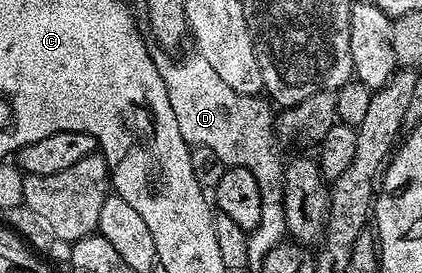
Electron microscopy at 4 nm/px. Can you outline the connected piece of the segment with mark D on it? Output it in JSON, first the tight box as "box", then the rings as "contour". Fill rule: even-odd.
{"box":[152,46,287,249],"contour":[[[156,46],[152,48],[152,53],[155,69],[159,69],[159,77],[163,77],[163,85],[167,85],[167,98],[171,100],[171,110],[175,113],[175,122],[179,125],[179,133],[183,133],[183,141],[193,149],[206,147],[219,162],[225,163],[221,165],[226,168],[242,167],[247,169],[255,177],[255,181],[259,181],[263,214],[261,226],[248,232],[250,248],[268,249],[277,246],[287,235],[284,213],[285,184],[283,182],[283,160],[281,161],[277,156],[275,111],[270,100],[265,97],[235,93],[235,89],[231,89],[231,85],[227,85],[227,81],[223,81],[223,77],[219,77],[219,73],[215,73],[215,69],[211,69],[211,65],[207,65],[207,61],[199,54],[189,53],[184,57],[174,58],[170,52]]]}

